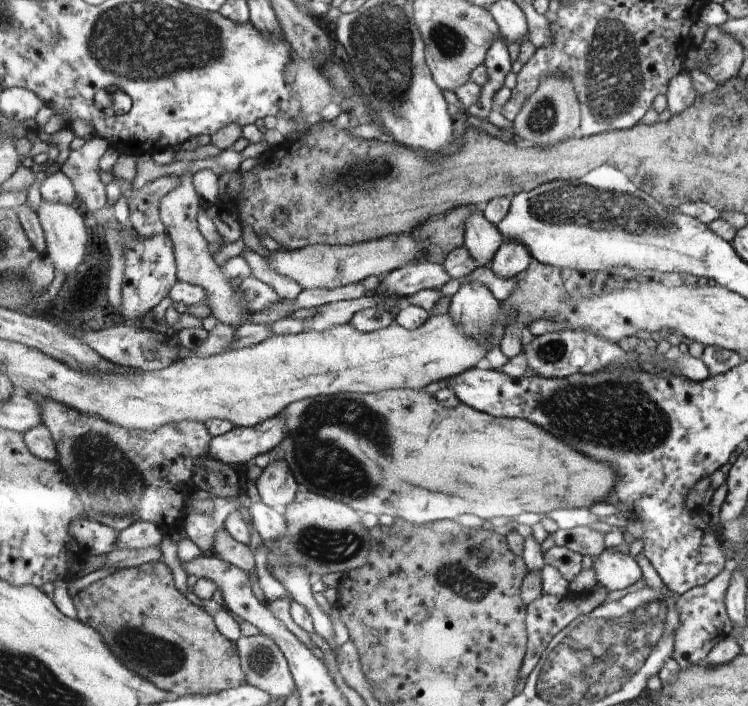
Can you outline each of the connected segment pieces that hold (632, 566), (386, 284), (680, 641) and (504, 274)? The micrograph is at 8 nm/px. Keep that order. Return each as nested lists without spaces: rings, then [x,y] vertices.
[[[607,548],[601,556],[595,556],[594,570],[598,584],[609,591],[631,588],[641,578],[637,557]]]
[[[425,262],[391,272],[382,277],[381,286],[383,290],[393,292],[395,296],[408,298],[410,295],[418,294],[425,289],[441,291],[441,288],[451,280],[451,276],[445,272],[443,265]]]
[[[722,570],[714,579],[709,580],[702,586],[691,588],[690,591],[677,596],[675,608],[679,612],[679,628],[674,634],[674,650],[670,659],[681,670],[687,670],[695,664],[705,663],[706,656],[714,647],[732,634],[732,624],[726,614],[726,602],[724,596],[727,592],[727,586],[731,584],[731,571]]]
[[[507,240],[497,252],[490,268],[500,278],[515,278],[517,274],[527,271],[533,260],[533,254],[527,244]]]

